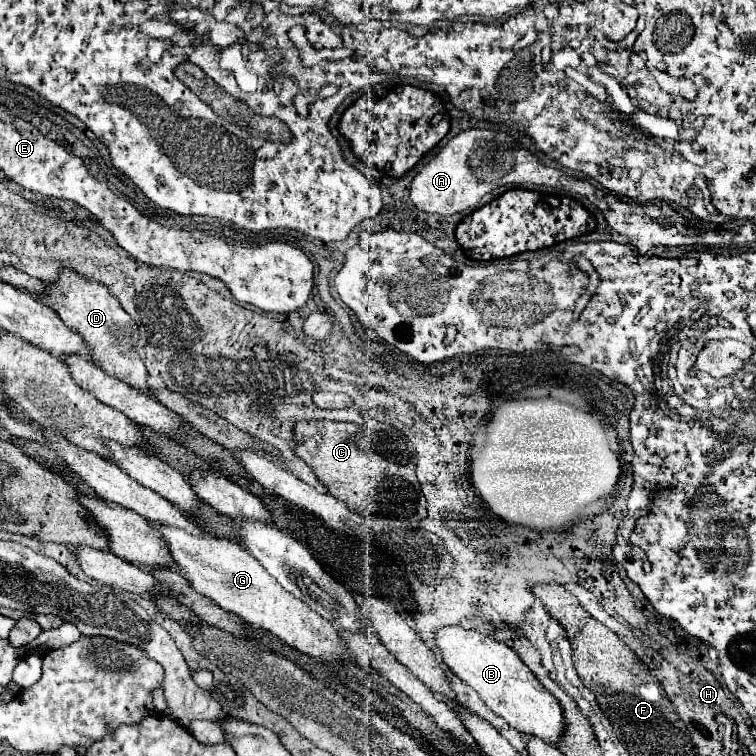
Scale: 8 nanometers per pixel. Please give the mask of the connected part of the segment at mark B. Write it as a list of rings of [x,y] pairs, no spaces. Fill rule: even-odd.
[[[461,626],[441,628],[435,636],[435,642],[441,648],[445,664],[465,684],[469,684],[497,716],[505,718],[509,726],[521,734],[541,738],[547,744],[559,744],[565,730],[561,704],[555,700],[555,696],[551,696],[551,692],[547,692],[547,688],[543,688],[543,684],[539,684],[539,678],[531,672],[531,668],[527,668],[527,664],[523,664],[513,648],[487,634]]]

